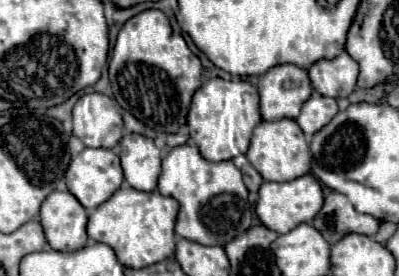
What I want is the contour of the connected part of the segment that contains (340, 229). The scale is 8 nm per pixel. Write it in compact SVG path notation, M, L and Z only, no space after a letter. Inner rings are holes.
M337 191L325 197L325 205L313 219L313 227L327 243L337 243L347 233L361 233L373 237L379 231L379 221L371 215L357 213L349 199Z

